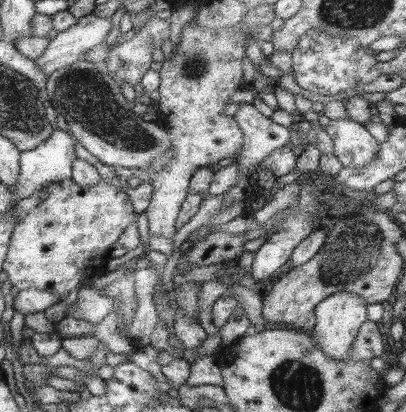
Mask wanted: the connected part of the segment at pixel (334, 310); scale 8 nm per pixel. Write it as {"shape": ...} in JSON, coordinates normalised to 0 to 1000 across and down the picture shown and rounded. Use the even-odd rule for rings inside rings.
{"shape":[[[828,711],[813,726],[783,735],[778,769],[783,789],[759,813],[773,828],[773,837],[783,837],[783,852],[793,852],[793,862],[808,862],[813,871],[833,871],[837,881],[867,881],[882,803],[906,779],[906,735],[872,711]]]}

